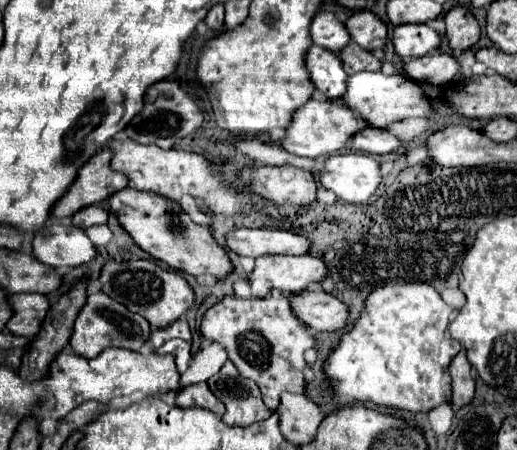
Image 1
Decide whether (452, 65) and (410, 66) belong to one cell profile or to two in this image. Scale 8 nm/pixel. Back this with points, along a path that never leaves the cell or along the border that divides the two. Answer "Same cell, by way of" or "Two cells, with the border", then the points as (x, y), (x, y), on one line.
Same cell, by way of (448, 60), (429, 69)

